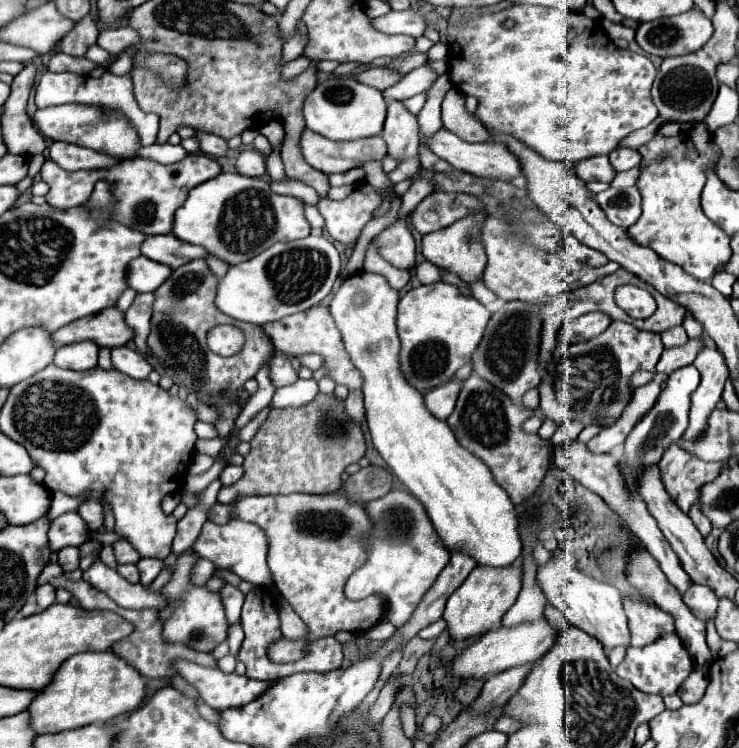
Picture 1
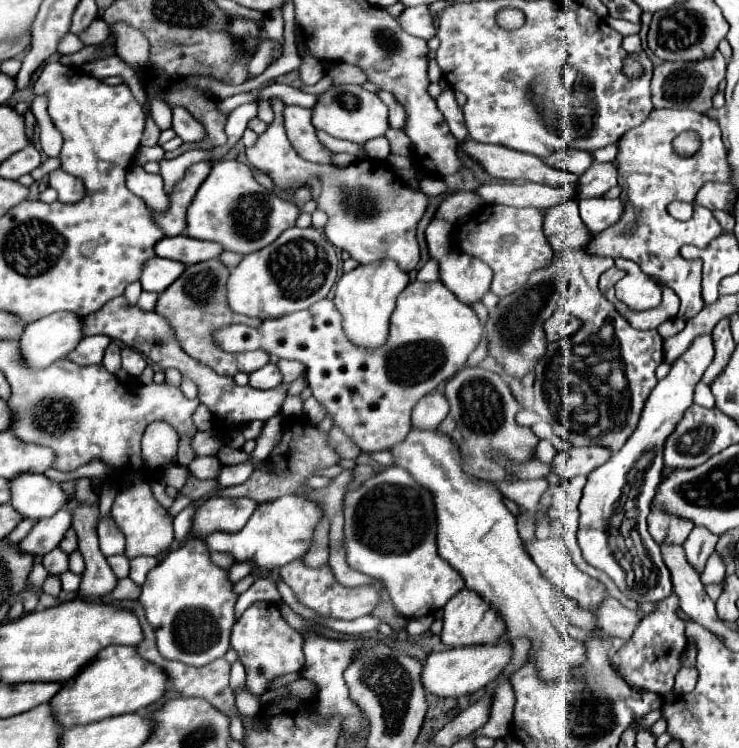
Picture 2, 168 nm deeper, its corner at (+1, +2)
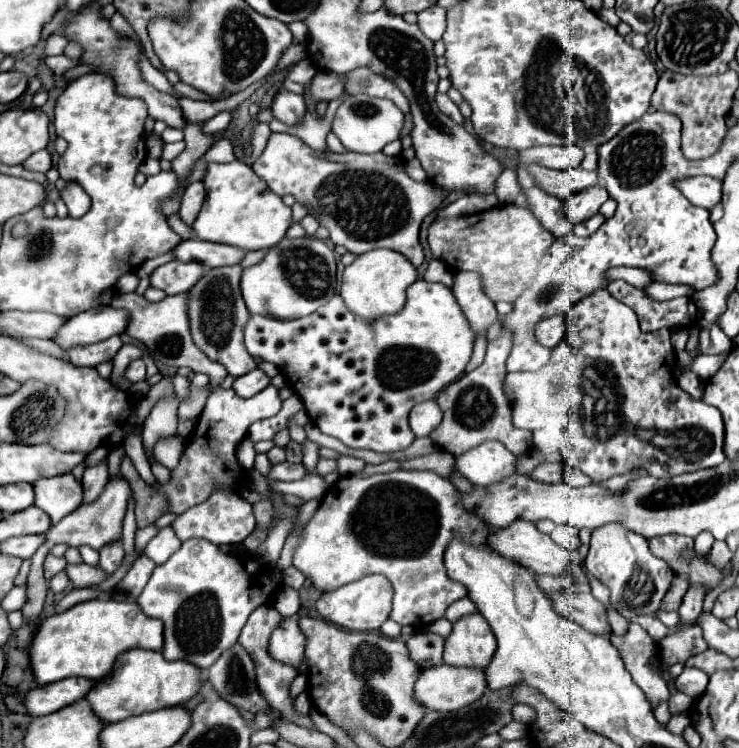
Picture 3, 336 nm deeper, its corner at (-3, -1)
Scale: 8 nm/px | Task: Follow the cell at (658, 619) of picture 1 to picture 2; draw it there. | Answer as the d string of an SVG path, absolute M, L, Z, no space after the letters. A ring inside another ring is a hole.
M605 598L595 610L591 610L591 614L597 620L597 628L601 632L605 632L607 636L617 636L617 638L631 638L641 612L633 612L627 610L625 606L621 606L615 598Z

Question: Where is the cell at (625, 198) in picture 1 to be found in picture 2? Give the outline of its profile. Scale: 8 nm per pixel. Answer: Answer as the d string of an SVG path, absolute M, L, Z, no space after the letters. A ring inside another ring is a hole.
M619 198L579 200L579 214L587 230L591 230L591 234L599 234L599 230L605 230L619 220L619 214L623 214L623 202L619 202Z

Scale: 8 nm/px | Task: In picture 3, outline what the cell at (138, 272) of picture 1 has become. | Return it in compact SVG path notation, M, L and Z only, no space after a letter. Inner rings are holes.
M171 261L161 267L157 267L151 273L151 287L165 291L167 295L177 295L189 291L203 275L203 265L191 261L191 263L181 263L181 261Z

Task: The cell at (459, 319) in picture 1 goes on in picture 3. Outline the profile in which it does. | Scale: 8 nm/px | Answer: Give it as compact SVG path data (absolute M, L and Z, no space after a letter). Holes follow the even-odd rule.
M417 279L407 289L407 303L403 311L385 315L373 323L365 323L347 311L343 299L335 295L327 305L315 313L281 321L273 317L251 315L245 325L245 345L255 357L277 365L287 381L303 399L311 421L327 435L337 437L351 449L371 449L377 453L391 453L407 449L415 435L409 429L409 411L427 399L435 399L441 389L459 379L473 353L475 333L463 317L449 287Z

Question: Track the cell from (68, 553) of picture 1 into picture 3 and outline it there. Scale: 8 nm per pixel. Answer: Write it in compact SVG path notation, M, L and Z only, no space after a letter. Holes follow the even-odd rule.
M49 553L45 559L45 579L49 581L53 575L65 571L65 567L67 567L67 561L63 557L55 557Z

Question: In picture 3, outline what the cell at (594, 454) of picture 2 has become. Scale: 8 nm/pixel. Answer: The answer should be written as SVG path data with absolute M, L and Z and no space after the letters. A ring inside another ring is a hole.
M559 461L559 463L543 463L543 465L539 465L539 467L533 469L531 477L535 477L537 481L559 483L559 481L563 481L565 469L567 469L567 465L563 461Z

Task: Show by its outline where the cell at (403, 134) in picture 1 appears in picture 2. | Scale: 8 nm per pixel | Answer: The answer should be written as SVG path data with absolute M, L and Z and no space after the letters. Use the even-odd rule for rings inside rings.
M379 90L377 96L379 96L379 98L387 104L387 108L389 108L389 124L391 124L391 128L403 128L403 120L405 120L407 116L405 116L403 106L397 102L397 98L395 98L393 94L389 94L389 92L383 92L383 90Z

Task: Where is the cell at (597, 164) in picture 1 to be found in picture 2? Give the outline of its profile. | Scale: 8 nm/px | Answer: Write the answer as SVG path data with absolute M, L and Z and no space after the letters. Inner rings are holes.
M565 148L565 150L557 150L551 156L543 158L543 162L547 166L555 166L555 168L561 168L561 170L567 170L567 172L573 172L573 174L579 174L581 176L591 166L593 158L585 150Z

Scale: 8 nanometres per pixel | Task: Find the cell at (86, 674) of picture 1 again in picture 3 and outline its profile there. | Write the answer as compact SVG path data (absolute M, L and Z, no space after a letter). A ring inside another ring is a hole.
M129 649L119 655L119 661L115 663L111 677L105 677L103 681L95 683L95 689L87 693L85 701L89 701L93 713L103 723L115 723L147 711L183 705L199 691L199 683L199 669L187 661L165 661L161 651Z

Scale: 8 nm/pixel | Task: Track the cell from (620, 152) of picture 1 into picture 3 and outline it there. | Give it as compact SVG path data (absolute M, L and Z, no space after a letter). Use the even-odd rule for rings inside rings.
M595 185L593 189L583 189L583 193L575 193L575 197L567 201L567 219L571 221L571 225L585 221L593 217L607 199L609 193L599 185Z

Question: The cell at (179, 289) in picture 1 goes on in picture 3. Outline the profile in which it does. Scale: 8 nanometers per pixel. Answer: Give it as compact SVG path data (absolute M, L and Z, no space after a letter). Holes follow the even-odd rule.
M217 267L207 269L203 277L187 291L187 315L191 323L191 337L195 345L211 359L225 365L227 373L233 377L241 377L253 369L257 369L257 361L247 353L243 345L243 325L249 321L249 311L243 303L239 291L241 267Z

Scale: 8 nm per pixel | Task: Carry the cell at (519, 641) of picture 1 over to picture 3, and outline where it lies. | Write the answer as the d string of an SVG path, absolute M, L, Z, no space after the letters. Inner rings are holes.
M435 665L425 671L421 671L421 677L415 683L415 699L427 709L427 711L455 711L461 707L471 705L471 701L477 701L487 691L487 679L485 671L477 667L453 667L453 665Z

